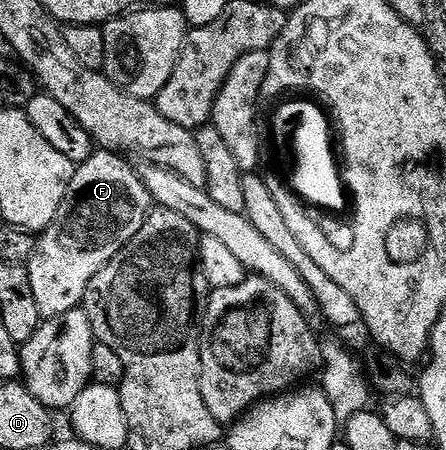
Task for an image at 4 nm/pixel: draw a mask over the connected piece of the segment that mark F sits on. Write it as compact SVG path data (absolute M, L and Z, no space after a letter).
M111 150L93 151L92 157L77 167L74 178L68 183L66 198L62 198L62 206L58 206L54 222L50 222L50 226L39 233L34 254L30 254L26 267L41 317L61 316L72 308L81 307L94 274L98 274L98 270L102 270L102 266L106 266L106 262L110 262L110 258L121 252L130 238L142 230L142 222L154 207L152 195L140 181L139 171L124 160L127 159L123 155Z

